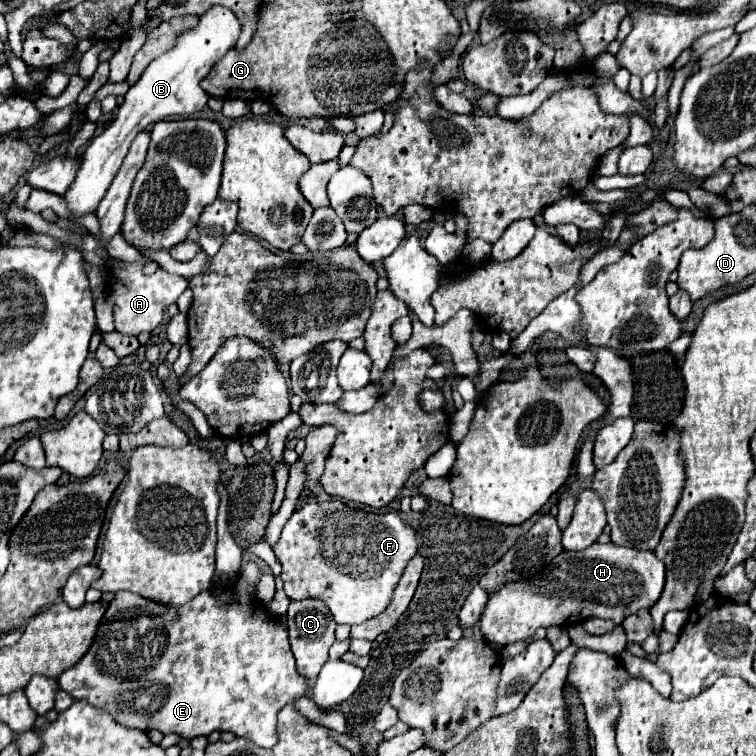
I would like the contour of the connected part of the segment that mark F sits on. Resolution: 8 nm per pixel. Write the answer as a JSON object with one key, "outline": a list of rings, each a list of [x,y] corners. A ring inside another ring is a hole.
{"outline":[[[341,500],[299,504],[273,546],[283,566],[281,580],[291,600],[323,600],[337,624],[361,624],[389,606],[405,564],[417,554],[419,542],[399,514],[355,510]]]}

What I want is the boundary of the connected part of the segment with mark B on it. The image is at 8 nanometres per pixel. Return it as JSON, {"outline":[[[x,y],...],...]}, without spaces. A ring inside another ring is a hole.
{"outline":[[[211,8],[201,18],[197,28],[181,34],[177,38],[175,48],[159,56],[147,66],[147,72],[139,78],[135,86],[129,88],[125,94],[123,104],[119,106],[119,112],[115,120],[105,128],[105,132],[97,138],[93,138],[83,154],[81,172],[77,172],[75,182],[65,194],[67,206],[75,214],[87,214],[95,212],[99,202],[103,200],[111,180],[117,174],[117,168],[121,166],[129,144],[137,136],[137,132],[145,130],[147,126],[167,118],[167,116],[189,116],[195,112],[201,112],[209,100],[209,94],[199,86],[201,80],[209,74],[213,64],[225,56],[227,50],[231,50],[239,38],[239,22],[235,14],[227,8]]]}

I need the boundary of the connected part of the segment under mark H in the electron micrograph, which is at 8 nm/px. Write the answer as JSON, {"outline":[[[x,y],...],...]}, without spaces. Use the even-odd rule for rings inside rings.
{"outline":[[[593,544],[581,552],[561,552],[545,574],[527,582],[505,584],[501,592],[489,596],[479,630],[499,646],[527,640],[539,626],[579,624],[587,618],[625,620],[641,608],[651,608],[665,584],[665,564],[649,550],[625,548],[617,544]],[[537,590],[553,590],[541,594]]]}

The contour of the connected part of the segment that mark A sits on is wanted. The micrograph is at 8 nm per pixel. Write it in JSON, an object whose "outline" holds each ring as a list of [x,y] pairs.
{"outline":[[[119,262],[107,268],[107,288],[113,296],[113,322],[117,332],[137,336],[141,332],[153,332],[159,326],[167,306],[175,304],[187,288],[187,280],[165,270],[143,274],[143,262]]]}

